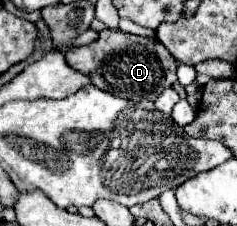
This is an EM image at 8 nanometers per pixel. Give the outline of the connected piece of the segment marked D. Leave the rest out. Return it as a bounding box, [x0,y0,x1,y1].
[65,30,177,102]

